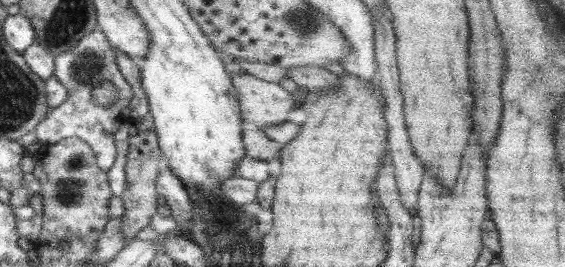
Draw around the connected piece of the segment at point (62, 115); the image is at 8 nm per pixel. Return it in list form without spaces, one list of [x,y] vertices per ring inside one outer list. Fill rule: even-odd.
[[[95,28],[83,36],[71,49],[60,53],[54,59],[53,75],[67,89],[67,97],[59,107],[49,111],[46,118],[35,127],[37,142],[49,146],[67,138],[81,139],[94,151],[96,164],[102,171],[109,171],[116,158],[115,132],[126,117],[133,92],[116,63],[116,49],[105,34]],[[101,83],[117,87],[117,99],[112,104],[101,106],[93,99],[93,89]]]

